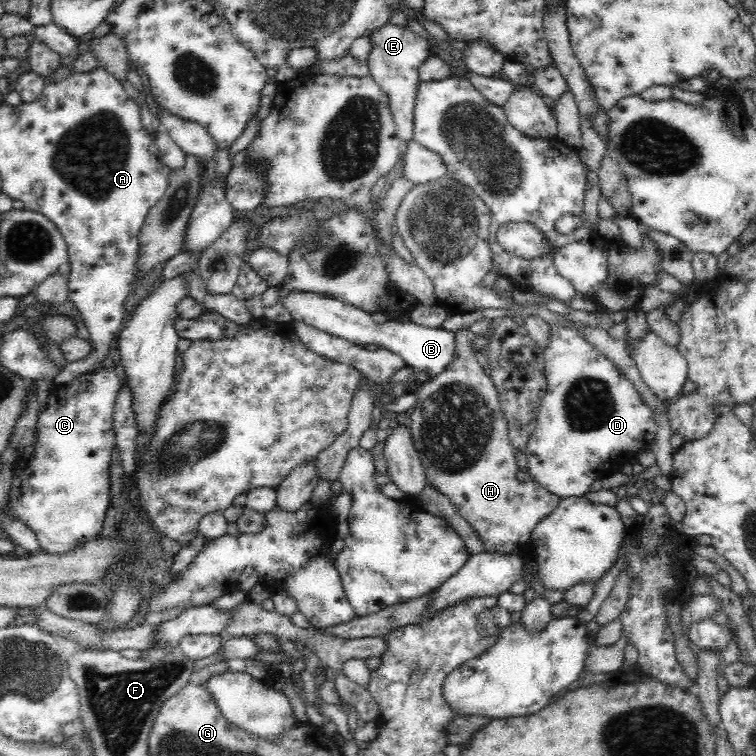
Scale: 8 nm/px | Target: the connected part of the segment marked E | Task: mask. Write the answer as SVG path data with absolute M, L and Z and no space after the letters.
M386 20L380 28L374 28L369 35L371 52L367 56L366 65L371 77L380 85L382 92L389 100L389 109L397 126L401 140L412 140L414 106L420 84L419 68L431 54L429 44L410 27L396 25Z

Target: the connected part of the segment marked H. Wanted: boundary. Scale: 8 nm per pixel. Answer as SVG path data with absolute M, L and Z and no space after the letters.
M469 325L460 326L455 332L455 356L451 363L417 390L418 404L412 412L410 430L413 446L424 465L427 484L448 497L456 513L478 533L478 539L482 541L482 552L523 555L523 548L531 540L532 530L544 517L550 516L561 499L534 480L522 483L516 479L518 468L516 453L508 436L509 426L501 410L494 382L480 367L468 344L471 336Z

